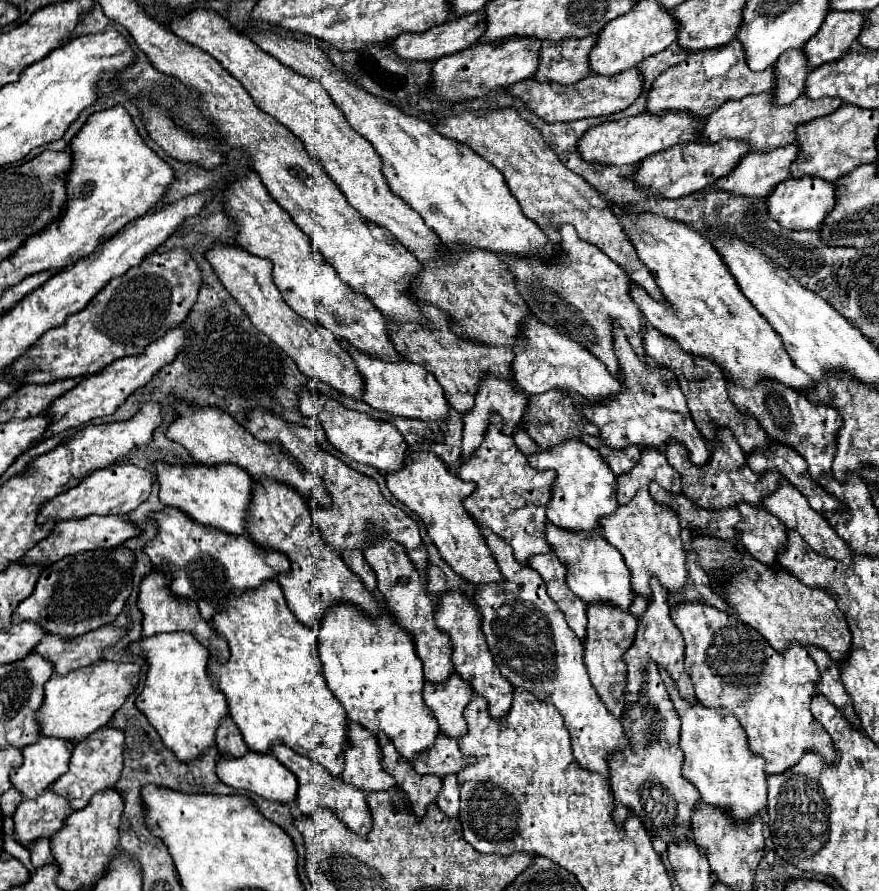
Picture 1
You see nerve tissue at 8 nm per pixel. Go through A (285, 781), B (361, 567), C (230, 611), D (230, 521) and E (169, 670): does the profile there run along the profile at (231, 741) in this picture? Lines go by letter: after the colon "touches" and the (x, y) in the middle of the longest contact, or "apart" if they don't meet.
A: touches (235, 756)
B: apart
C: touches (240, 732)
D: apart
E: touches (217, 728)

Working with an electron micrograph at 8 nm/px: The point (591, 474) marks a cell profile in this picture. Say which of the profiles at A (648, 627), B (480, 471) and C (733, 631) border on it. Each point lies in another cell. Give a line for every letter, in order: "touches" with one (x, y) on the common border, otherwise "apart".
A: apart
B: touches (552, 483)
C: apart

